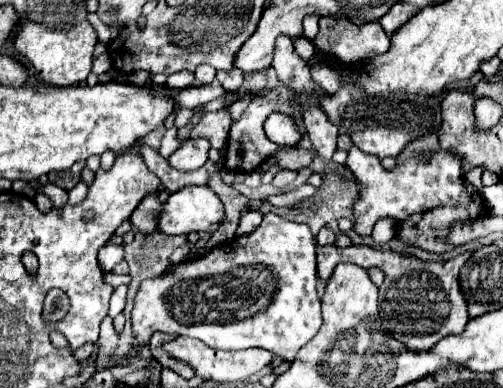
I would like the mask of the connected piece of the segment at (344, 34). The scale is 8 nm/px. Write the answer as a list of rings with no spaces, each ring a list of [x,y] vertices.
[[[320,18],[320,32],[314,38],[320,54],[330,54],[346,66],[372,52],[386,52],[388,44],[390,40],[378,22],[356,26],[346,18]]]

